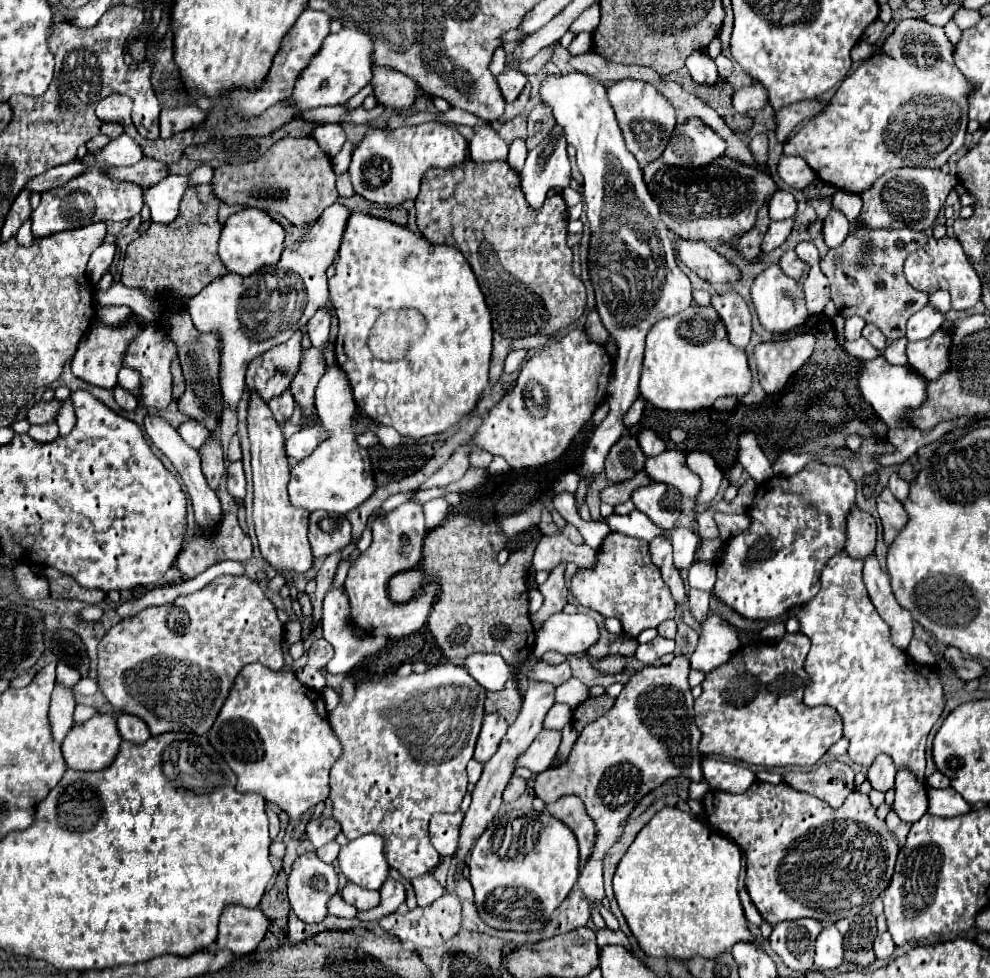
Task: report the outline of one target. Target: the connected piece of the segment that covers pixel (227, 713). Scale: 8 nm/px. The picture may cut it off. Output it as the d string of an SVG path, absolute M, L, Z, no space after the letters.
M262 664L244 666L212 730L208 732L208 740L236 774L236 790L262 794L266 802L284 810L290 822L300 820L308 808L314 808L318 802L328 798L328 772L342 752L342 746L328 722L322 694L318 690L308 690L308 686L304 686L288 666L280 672L272 672Z

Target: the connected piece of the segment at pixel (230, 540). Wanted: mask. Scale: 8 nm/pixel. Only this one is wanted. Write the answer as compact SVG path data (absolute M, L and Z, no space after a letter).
M224 512L218 532L212 538L196 534L194 540L188 542L188 546L178 556L178 568L186 578L194 578L212 564L218 564L222 560L244 562L250 556L252 542L248 534L238 524L236 514Z

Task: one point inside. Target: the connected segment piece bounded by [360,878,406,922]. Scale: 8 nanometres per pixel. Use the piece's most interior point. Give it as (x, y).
(392, 892)

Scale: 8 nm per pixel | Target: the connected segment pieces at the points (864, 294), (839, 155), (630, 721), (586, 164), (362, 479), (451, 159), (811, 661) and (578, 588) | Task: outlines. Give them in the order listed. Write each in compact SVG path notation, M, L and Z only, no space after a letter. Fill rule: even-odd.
M852 224L852 230L848 234L848 240L836 248L830 250L822 260L820 260L820 270L822 274L828 278L830 288L832 288L832 300L836 304L838 314L842 314L844 318L850 316L860 316L870 324L876 324L884 336L888 340L898 340L904 336L906 330L906 322L912 314L916 314L920 308L926 306L928 302L928 294L920 294L918 290L914 290L904 274L902 274L902 264L906 260L906 256L918 248L922 248L926 244L926 234L924 232L914 232L914 230L866 230L860 224Z
M922 18L902 20L884 40L882 54L862 62L832 96L824 114L808 120L798 134L784 142L784 154L796 154L828 184L860 194L868 190L876 178L896 168L942 168L948 158L964 144L968 126L968 94L972 84L954 66L954 46L944 30L924 22Z
M678 654L666 666L642 666L628 680L612 710L584 728L568 760L560 768L548 768L534 778L534 792L540 800L556 802L562 796L578 796L598 824L594 852L578 878L592 912L598 912L598 904L604 900L602 856L616 842L628 814L642 796L674 776L684 776L692 782L704 780L702 756L698 752L702 734L694 722L688 674L690 666L684 654Z
M582 72L548 74L540 82L540 98L544 106L552 108L556 124L562 126L564 138L576 148L576 164L584 176L582 194L590 222L590 252L588 274L596 292L598 314L618 342L614 370L608 384L608 418L596 428L586 452L582 456L580 474L598 476L604 470L604 460L610 446L622 436L622 414L638 398L640 366L644 360L644 338L648 330L662 318L680 314L692 304L692 286L688 276L678 268L672 240L660 220L658 204L652 200L640 164L626 150L614 110L606 100L606 88ZM640 212L648 212L654 222L654 250L638 236Z
M328 366L316 388L316 410L330 432L330 436L318 444L314 454L300 460L290 470L290 502L294 508L304 508L308 512L326 510L336 514L346 514L360 506L374 492L374 478L370 468L368 450L356 444L356 434L352 430L352 416L356 414L356 402L352 398L352 388L348 386L348 378L344 378L344 370L338 366Z
M420 124L404 126L398 130L370 128L364 140L352 154L348 168L352 188L356 194L370 202L398 206L406 200L416 200L420 192L420 182L430 168L452 170L462 166L468 158L468 144L464 136L446 124Z
M840 552L834 558L830 558L826 568L822 570L822 590L818 592L816 598L804 604L796 616L800 620L802 632L812 640L812 648L804 664L812 680L812 684L804 692L806 706L828 704L840 712L840 716L844 718L844 736L850 740L850 748L848 748L850 760L862 766L870 766L876 754L886 752L894 758L896 766L910 766L910 770L920 778L920 782L926 784L930 814L942 818L968 814L972 806L956 790L952 788L934 790L926 782L926 738L946 704L940 676L934 668L916 664L910 656L906 656L902 650L892 646L890 628L880 618L880 614L876 614L876 608L868 598L868 590L862 580L862 562L852 560L846 552Z
M610 532L596 554L596 564L578 568L572 576L570 590L574 598L590 610L600 612L604 618L614 616L622 620L624 632L636 638L642 630L658 628L664 620L676 616L676 602L668 584L662 580L660 568L650 560L648 544L626 534Z

